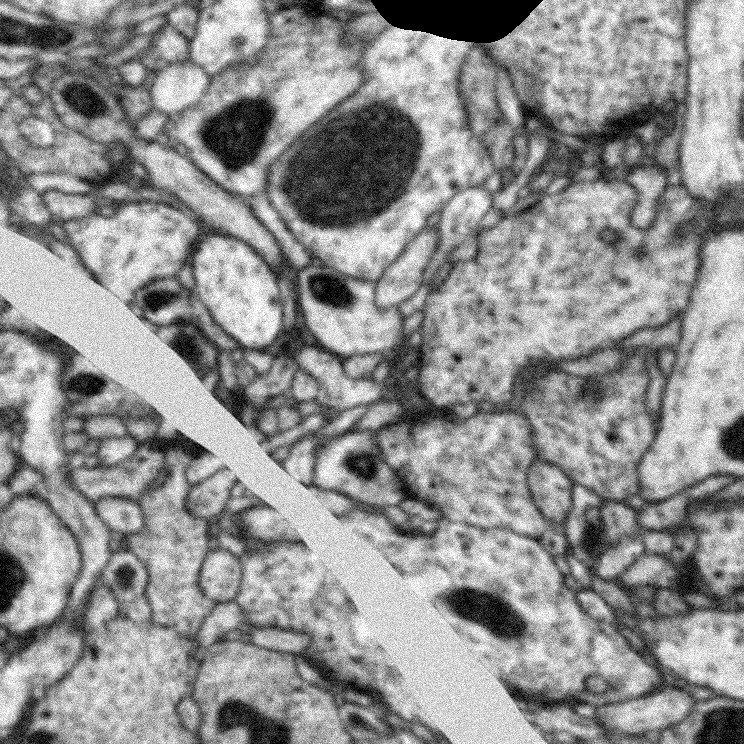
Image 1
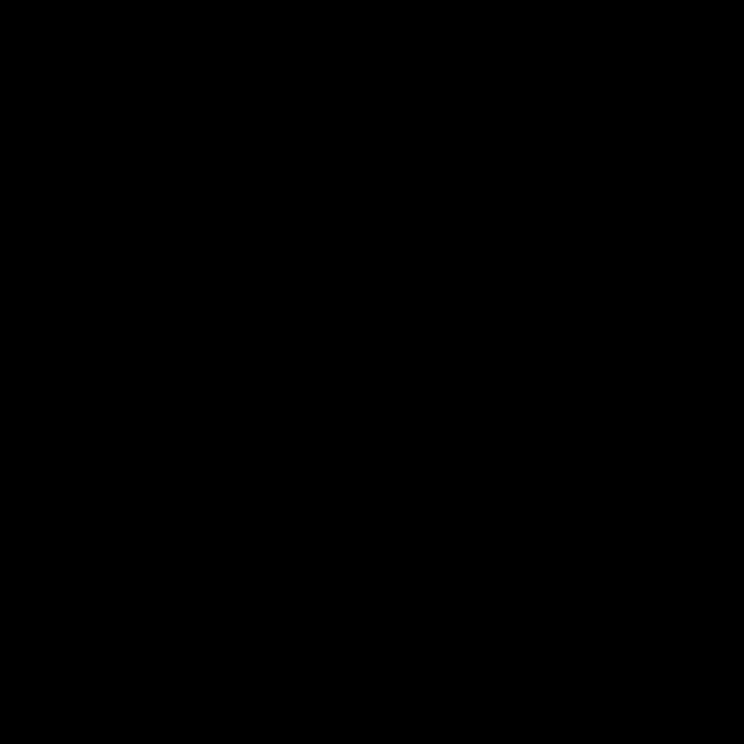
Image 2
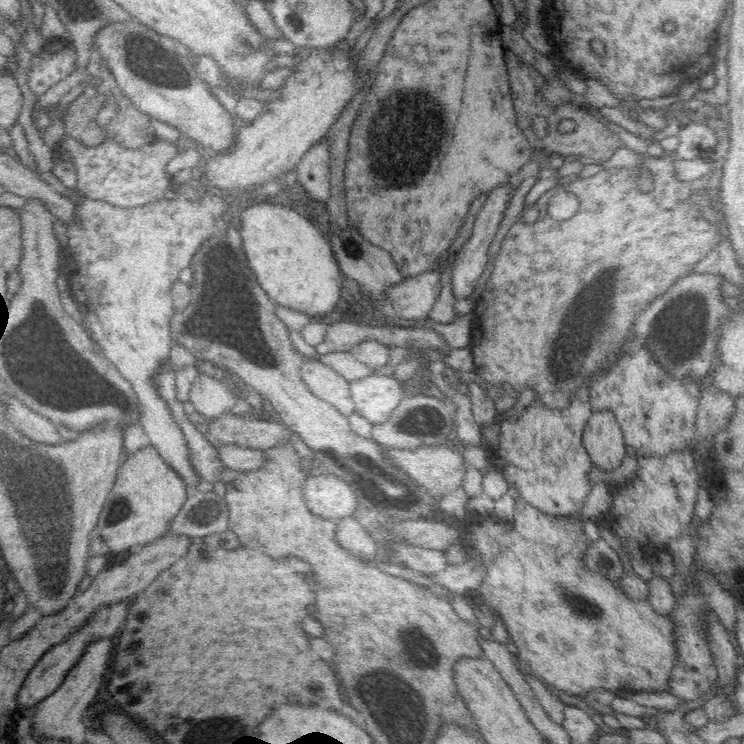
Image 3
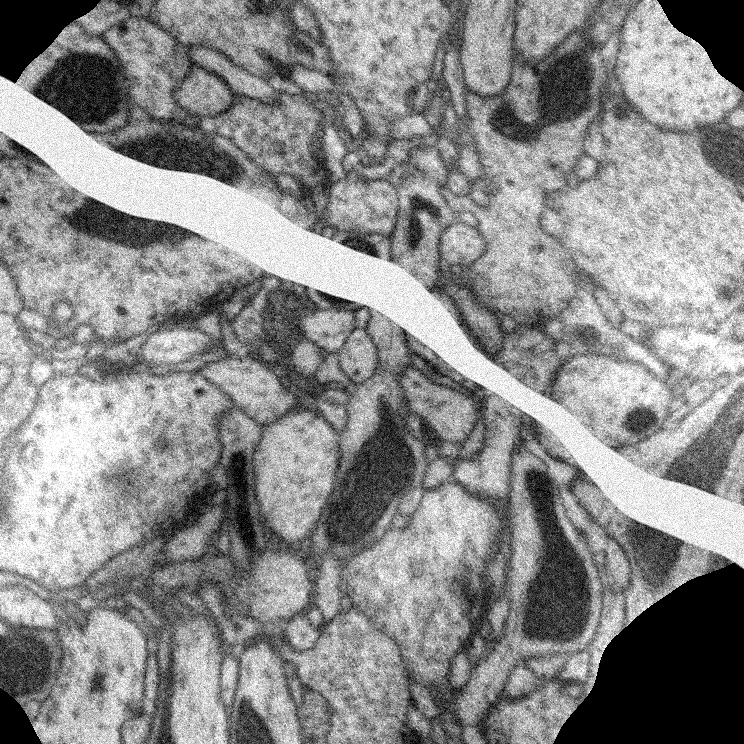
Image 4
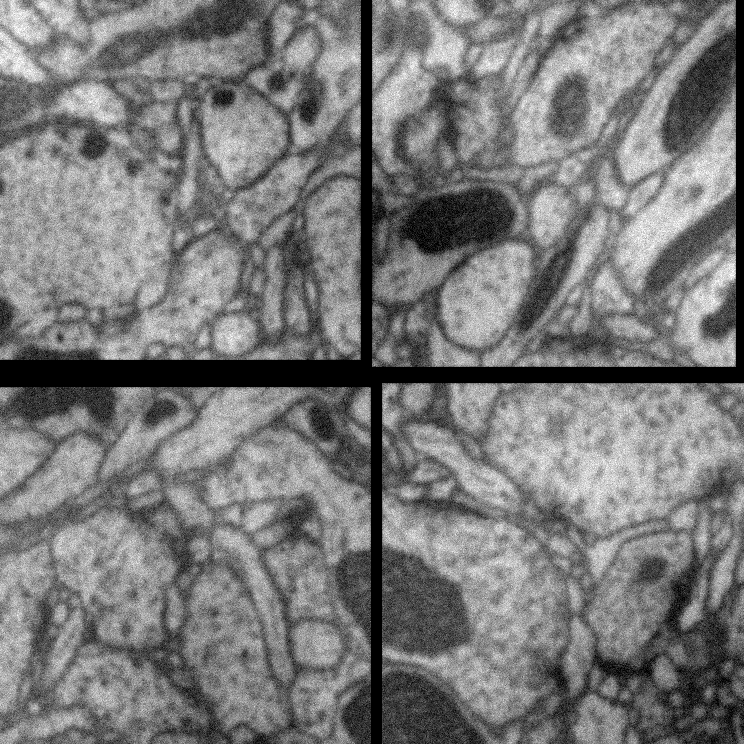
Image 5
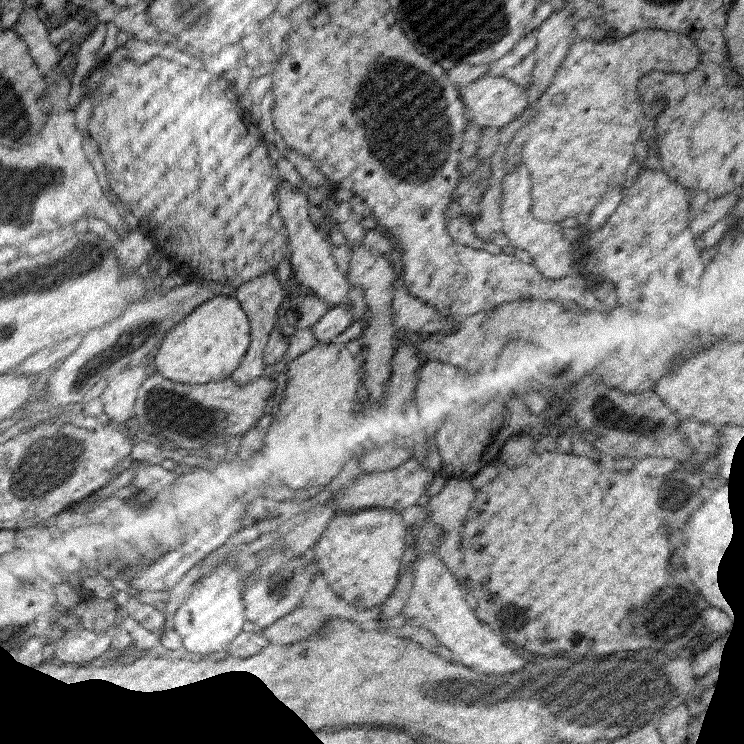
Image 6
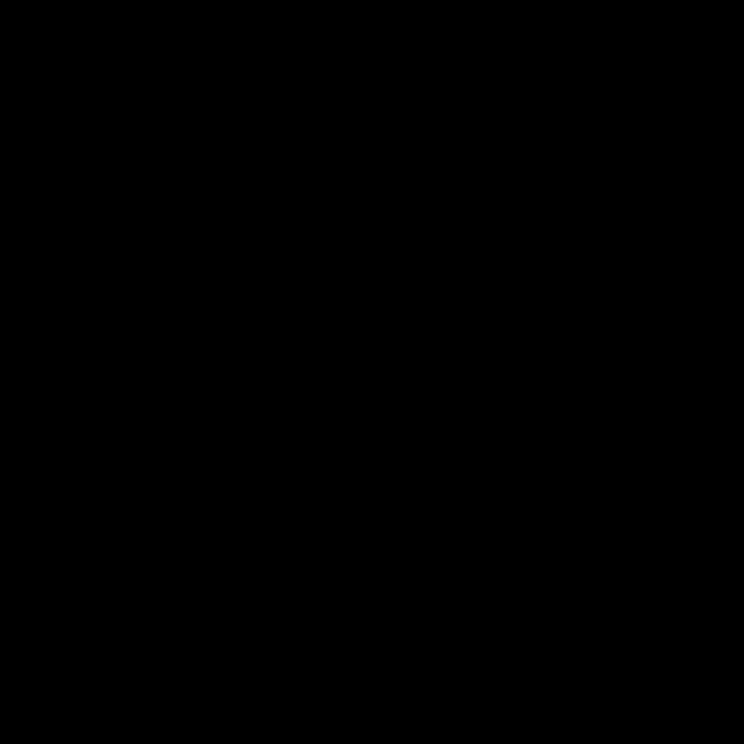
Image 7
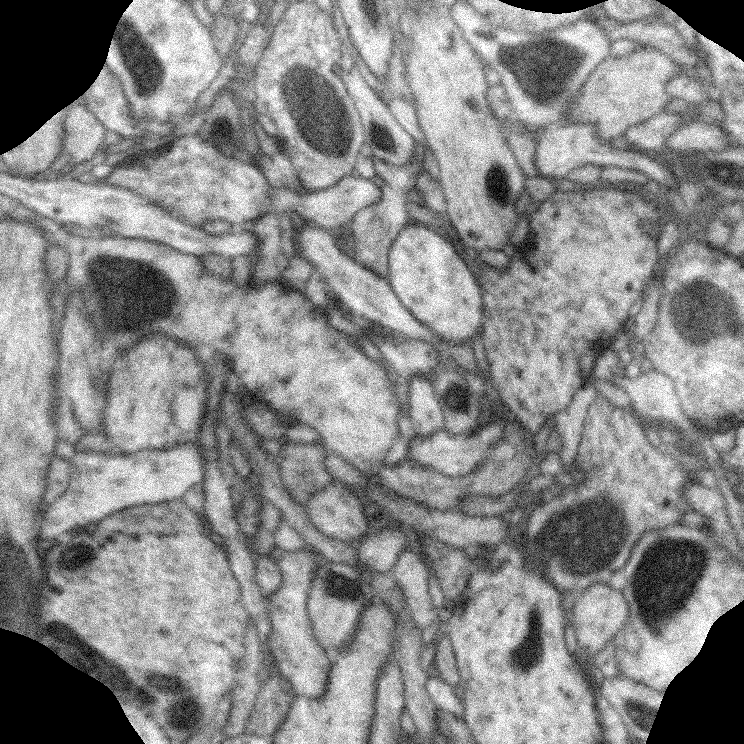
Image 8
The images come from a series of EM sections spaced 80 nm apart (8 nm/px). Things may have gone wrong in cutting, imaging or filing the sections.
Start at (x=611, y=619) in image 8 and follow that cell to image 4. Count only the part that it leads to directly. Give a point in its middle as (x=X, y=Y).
(x=203, y=92)

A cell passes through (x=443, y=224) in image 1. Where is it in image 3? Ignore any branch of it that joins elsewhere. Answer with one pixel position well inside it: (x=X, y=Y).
(x=473, y=257)

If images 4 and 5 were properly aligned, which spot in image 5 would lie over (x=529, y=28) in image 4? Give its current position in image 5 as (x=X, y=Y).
(x=6, y=465)

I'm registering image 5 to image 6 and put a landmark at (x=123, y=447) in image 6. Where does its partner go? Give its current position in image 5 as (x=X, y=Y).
(x=509, y=161)

